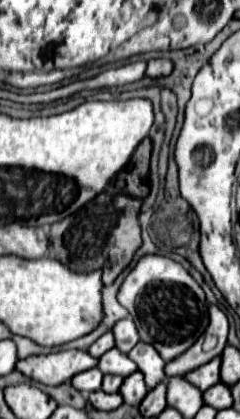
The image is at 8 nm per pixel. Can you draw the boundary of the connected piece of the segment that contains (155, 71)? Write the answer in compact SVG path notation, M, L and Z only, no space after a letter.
M152 59L146 67L146 77L168 77L172 73L172 63L168 59Z

